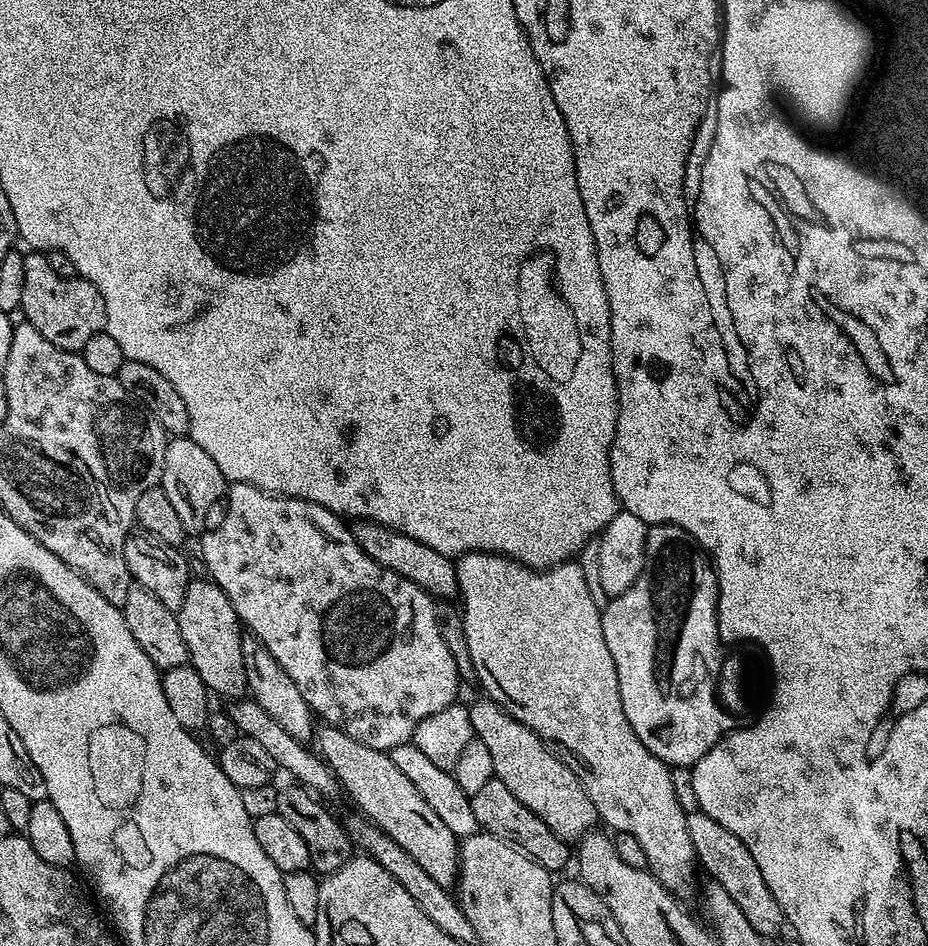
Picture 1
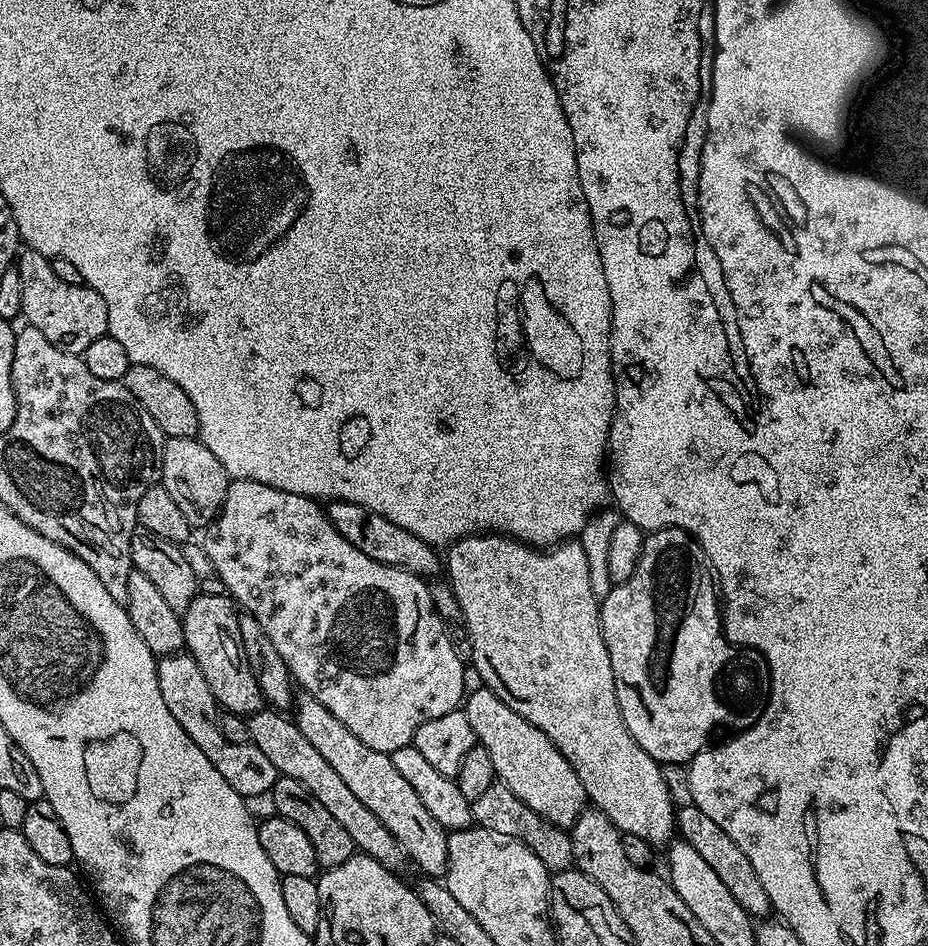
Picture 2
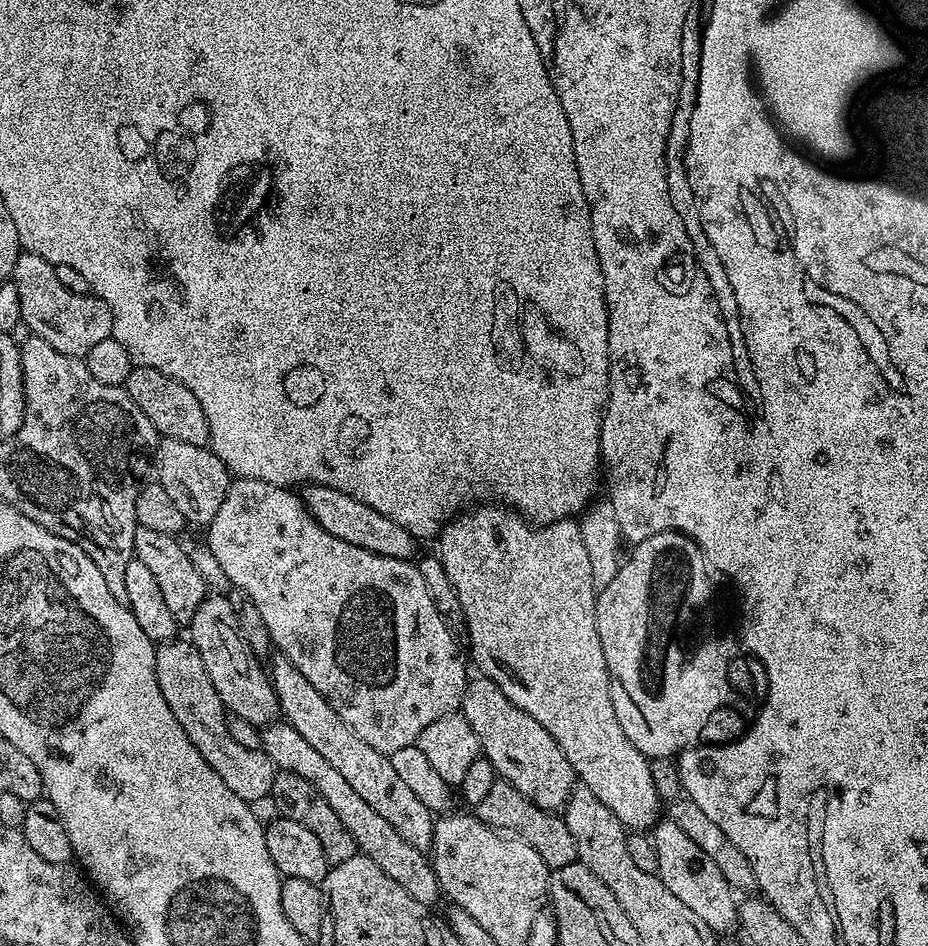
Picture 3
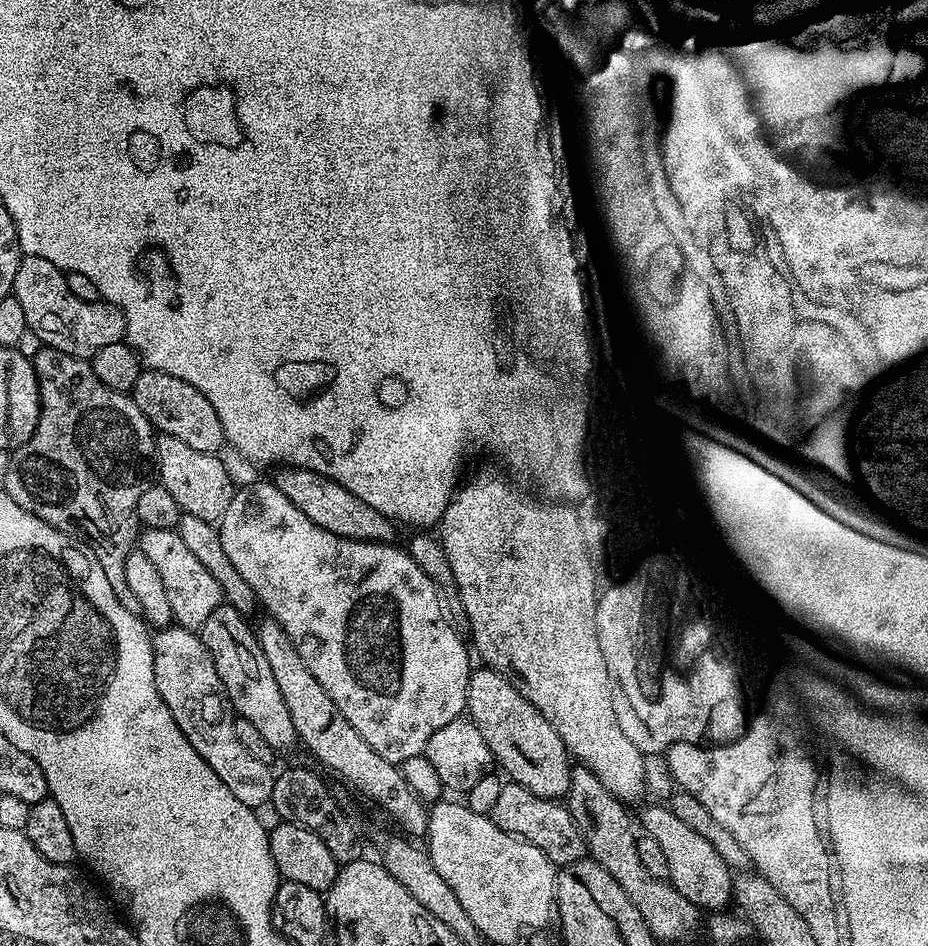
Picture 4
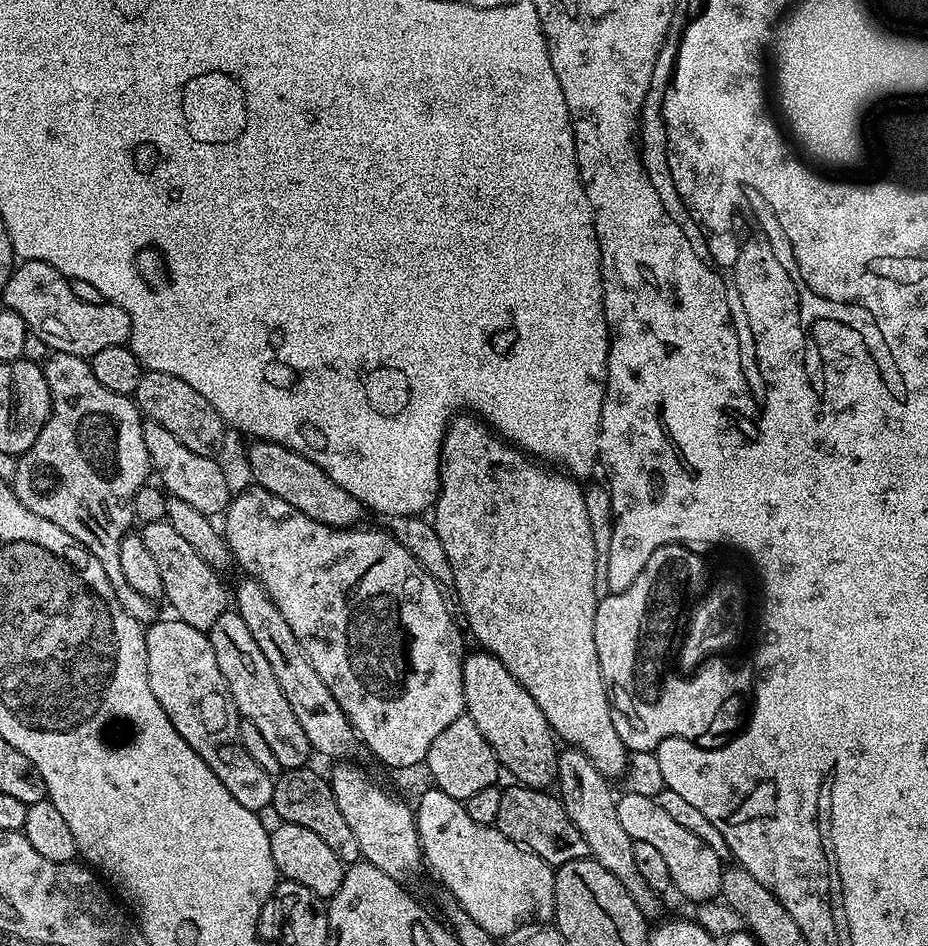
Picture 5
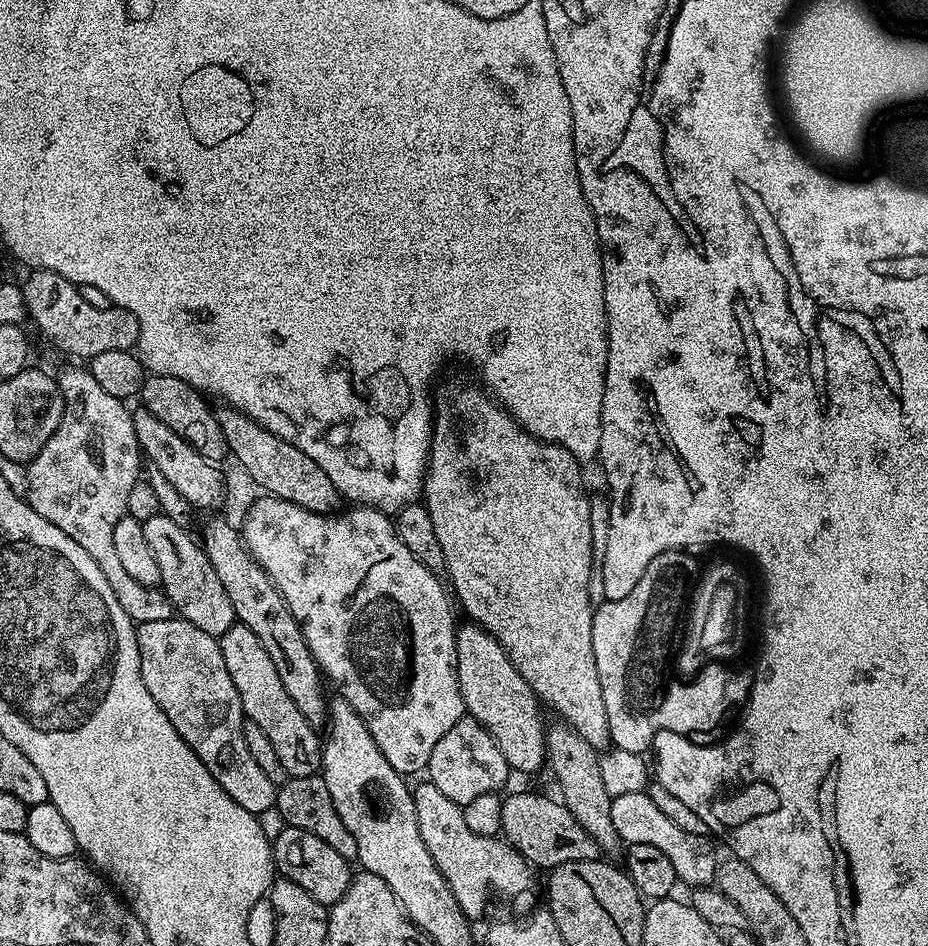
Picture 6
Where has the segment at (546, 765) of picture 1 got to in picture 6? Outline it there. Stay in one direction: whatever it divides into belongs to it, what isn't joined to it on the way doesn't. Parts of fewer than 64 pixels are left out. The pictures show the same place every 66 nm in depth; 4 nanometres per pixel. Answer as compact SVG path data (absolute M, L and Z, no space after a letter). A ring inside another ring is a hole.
M464 622L457 627L456 673L465 713L473 716L494 738L509 769L513 773L543 769L546 720L540 717L538 698L526 678L514 670L514 662L510 662L506 650L502 650L500 643L478 624Z

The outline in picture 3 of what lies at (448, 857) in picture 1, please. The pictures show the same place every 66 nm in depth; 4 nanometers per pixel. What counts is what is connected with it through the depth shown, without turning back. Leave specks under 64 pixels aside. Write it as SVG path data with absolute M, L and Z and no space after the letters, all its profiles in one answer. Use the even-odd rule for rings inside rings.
M279 654L273 655L271 660L270 675L280 702L280 716L350 782L355 793L375 813L382 814L411 846L427 853L432 847L434 813L422 806L422 802L418 802L418 794L414 794L414 790L402 782L401 776L394 771L391 759L385 753L374 750L374 746L366 746L366 742L354 734L350 725L338 718L334 706L330 706L330 702L326 702L326 698L322 698L322 694L318 694L310 682L306 682L302 670L298 670L294 662Z

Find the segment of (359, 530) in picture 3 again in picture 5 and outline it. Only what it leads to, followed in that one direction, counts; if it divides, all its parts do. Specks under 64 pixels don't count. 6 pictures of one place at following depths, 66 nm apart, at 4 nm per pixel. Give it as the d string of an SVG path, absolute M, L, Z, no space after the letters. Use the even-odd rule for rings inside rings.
M253 439L248 448L248 468L252 471L255 487L264 488L270 494L282 498L282 502L290 502L294 510L302 510L306 518L314 518L314 522L322 522L331 528L354 528L361 523L366 509L354 494L342 490L334 478L322 470L310 458L298 454L281 444L269 440Z

